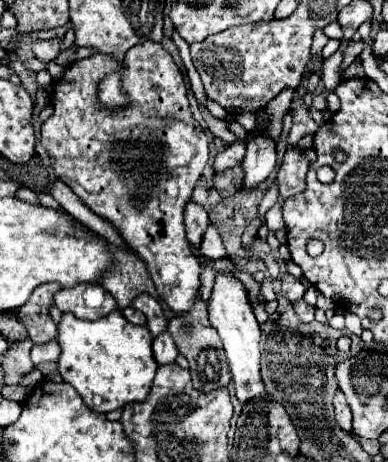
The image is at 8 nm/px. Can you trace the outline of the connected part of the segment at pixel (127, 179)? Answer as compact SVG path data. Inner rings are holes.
M143 41L131 47L125 55L125 65L117 65L111 57L93 53L65 69L63 79L53 89L53 103L55 113L41 125L41 145L47 149L55 173L91 211L111 221L123 241L141 255L167 307L175 315L187 313L191 305L195 305L201 265L185 237L183 211L209 159L209 141L191 115L185 81L173 57L155 41ZM107 73L121 73L123 89L131 97L131 109L123 113L103 113L103 109L99 109L97 85ZM133 111L147 111L145 121L133 125Z

